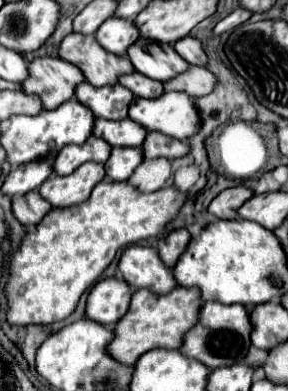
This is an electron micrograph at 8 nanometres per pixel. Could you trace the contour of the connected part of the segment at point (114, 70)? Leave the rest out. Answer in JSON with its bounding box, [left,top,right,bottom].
[59,35,133,87]

